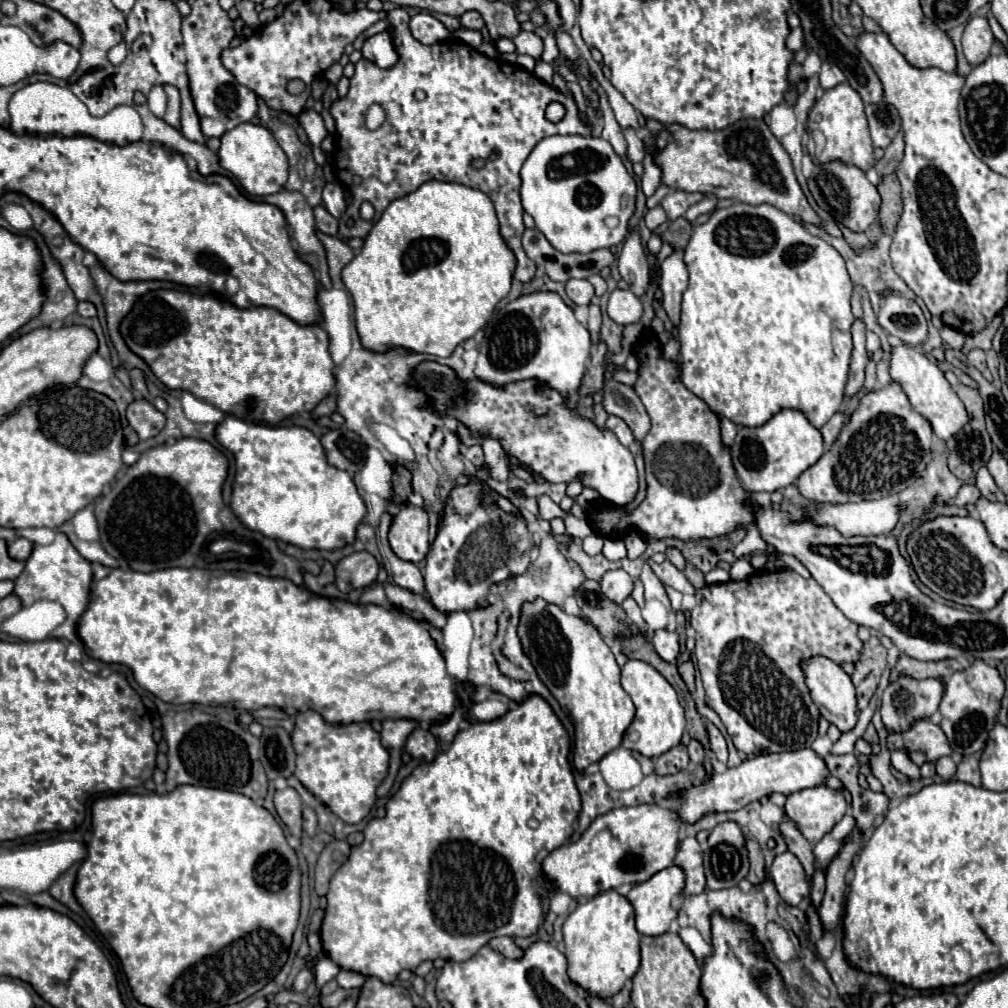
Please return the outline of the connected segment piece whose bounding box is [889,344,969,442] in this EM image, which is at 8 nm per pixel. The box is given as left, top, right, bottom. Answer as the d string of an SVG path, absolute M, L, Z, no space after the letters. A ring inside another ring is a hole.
M907 344L895 346L891 350L891 358L889 358L889 374L891 374L891 380L895 384L899 384L901 390L905 392L905 396L909 398L913 410L919 412L931 424L935 436L941 438L943 442L949 436L957 434L967 424L967 420L969 420L967 412L965 412L961 400L957 398L955 390L949 386L943 372L935 364L931 364L923 352L917 352L915 348L911 348Z

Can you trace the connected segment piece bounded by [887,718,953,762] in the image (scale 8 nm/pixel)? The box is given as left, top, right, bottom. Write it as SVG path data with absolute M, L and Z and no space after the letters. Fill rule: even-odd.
M921 718L911 724L905 732L887 732L887 748L903 750L903 752L923 752L927 762L937 762L943 756L953 756L953 748L949 746L943 730L931 722L931 718Z

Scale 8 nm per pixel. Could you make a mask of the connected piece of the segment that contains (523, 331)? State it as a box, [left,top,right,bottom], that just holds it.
[475,292,591,396]

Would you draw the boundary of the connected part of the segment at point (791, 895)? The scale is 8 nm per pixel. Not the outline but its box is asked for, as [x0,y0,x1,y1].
[769,852,809,906]

